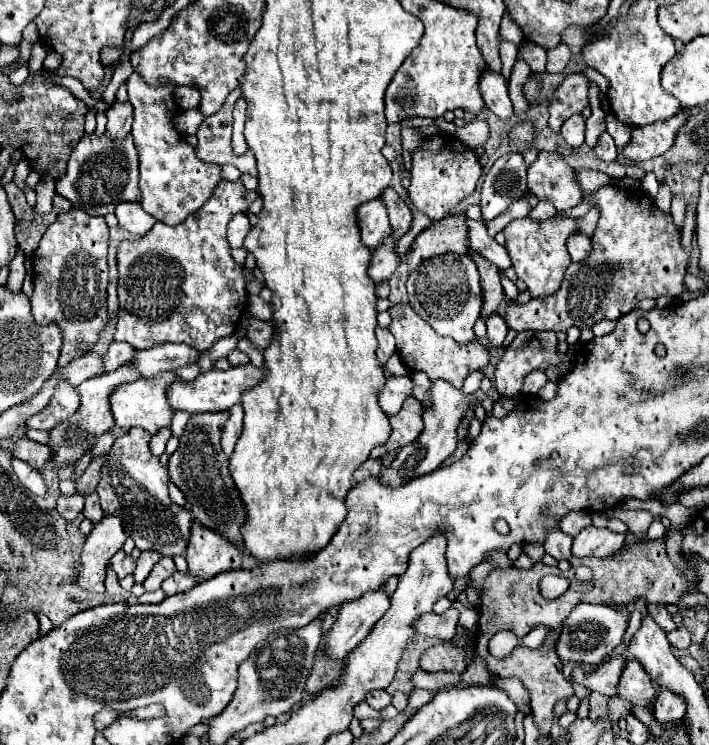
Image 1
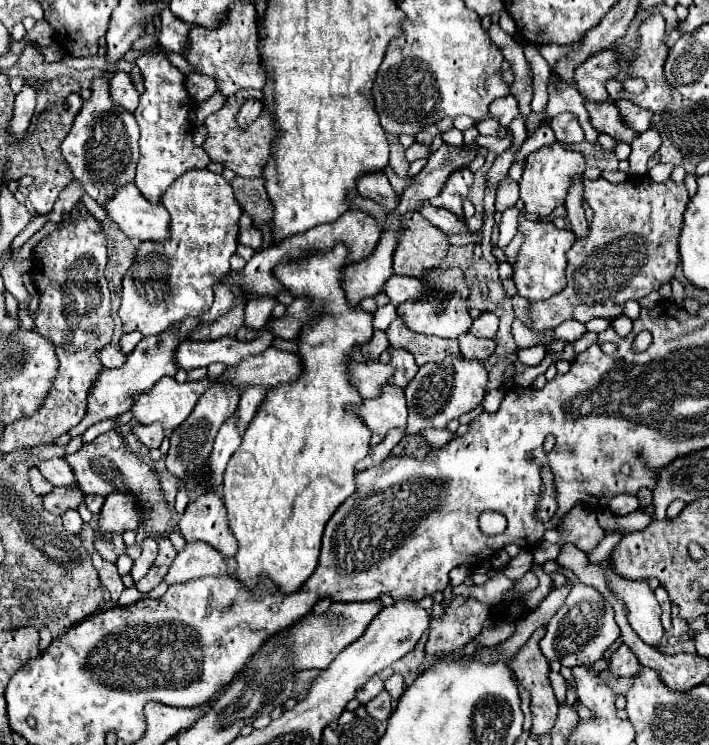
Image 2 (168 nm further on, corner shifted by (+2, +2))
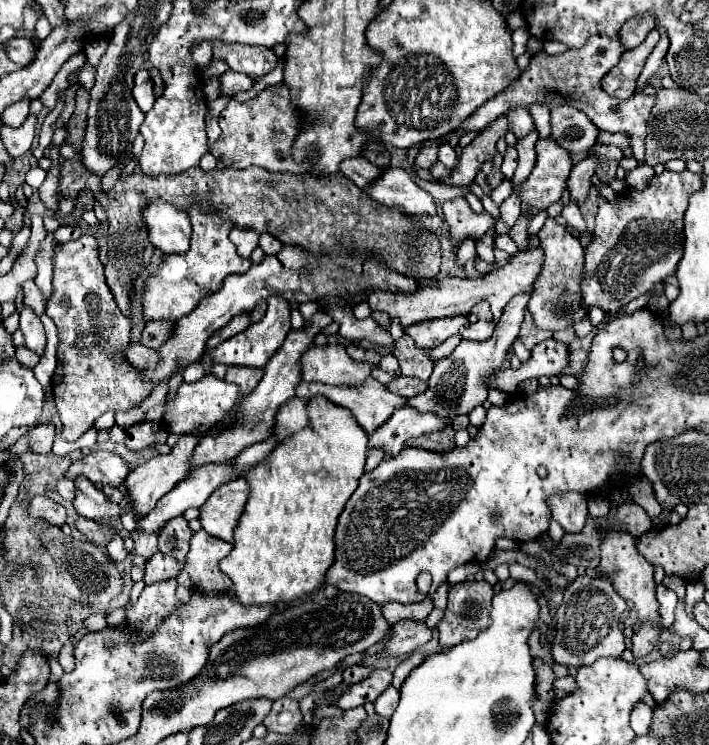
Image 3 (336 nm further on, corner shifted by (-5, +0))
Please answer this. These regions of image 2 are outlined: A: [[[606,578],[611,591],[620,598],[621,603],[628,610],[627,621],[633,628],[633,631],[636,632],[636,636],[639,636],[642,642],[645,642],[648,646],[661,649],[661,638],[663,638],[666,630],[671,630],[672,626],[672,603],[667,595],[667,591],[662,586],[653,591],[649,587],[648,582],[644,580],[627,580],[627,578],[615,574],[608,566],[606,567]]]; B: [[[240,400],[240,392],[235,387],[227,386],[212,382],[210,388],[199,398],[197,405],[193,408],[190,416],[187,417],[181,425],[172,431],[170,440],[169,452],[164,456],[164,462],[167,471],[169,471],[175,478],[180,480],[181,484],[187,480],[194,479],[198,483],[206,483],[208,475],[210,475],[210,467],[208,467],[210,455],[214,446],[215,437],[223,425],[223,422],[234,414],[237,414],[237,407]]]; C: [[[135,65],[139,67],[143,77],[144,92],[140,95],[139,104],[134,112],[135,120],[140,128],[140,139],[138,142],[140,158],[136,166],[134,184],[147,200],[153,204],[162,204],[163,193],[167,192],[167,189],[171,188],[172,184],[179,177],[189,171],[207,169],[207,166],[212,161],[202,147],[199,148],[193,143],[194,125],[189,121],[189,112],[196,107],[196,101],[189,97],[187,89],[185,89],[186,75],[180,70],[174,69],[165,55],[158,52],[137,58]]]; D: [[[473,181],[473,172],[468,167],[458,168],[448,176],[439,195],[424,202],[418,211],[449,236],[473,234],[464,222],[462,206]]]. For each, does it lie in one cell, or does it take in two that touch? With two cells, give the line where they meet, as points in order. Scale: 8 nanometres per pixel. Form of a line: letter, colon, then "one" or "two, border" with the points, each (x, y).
A: two, border (654, 591), (654, 597), (661, 611), (659, 619), (665, 630)
B: one
C: one
D: two, border (429, 202), (439, 208), (446, 208), (463, 219)

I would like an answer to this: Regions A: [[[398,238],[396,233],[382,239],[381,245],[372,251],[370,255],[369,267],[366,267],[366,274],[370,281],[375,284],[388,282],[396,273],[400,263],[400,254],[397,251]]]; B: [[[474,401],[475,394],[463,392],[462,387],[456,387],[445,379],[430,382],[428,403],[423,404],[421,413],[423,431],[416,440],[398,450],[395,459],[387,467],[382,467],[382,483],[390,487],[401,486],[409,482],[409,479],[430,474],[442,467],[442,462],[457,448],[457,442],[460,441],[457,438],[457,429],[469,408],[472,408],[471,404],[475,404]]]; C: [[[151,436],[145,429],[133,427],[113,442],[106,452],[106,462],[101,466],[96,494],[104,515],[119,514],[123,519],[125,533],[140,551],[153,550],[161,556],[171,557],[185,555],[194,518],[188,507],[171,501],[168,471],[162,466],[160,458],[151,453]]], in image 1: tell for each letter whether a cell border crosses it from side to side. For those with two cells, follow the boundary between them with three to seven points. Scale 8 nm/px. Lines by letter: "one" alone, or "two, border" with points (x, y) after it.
A: one
B: one
C: one

